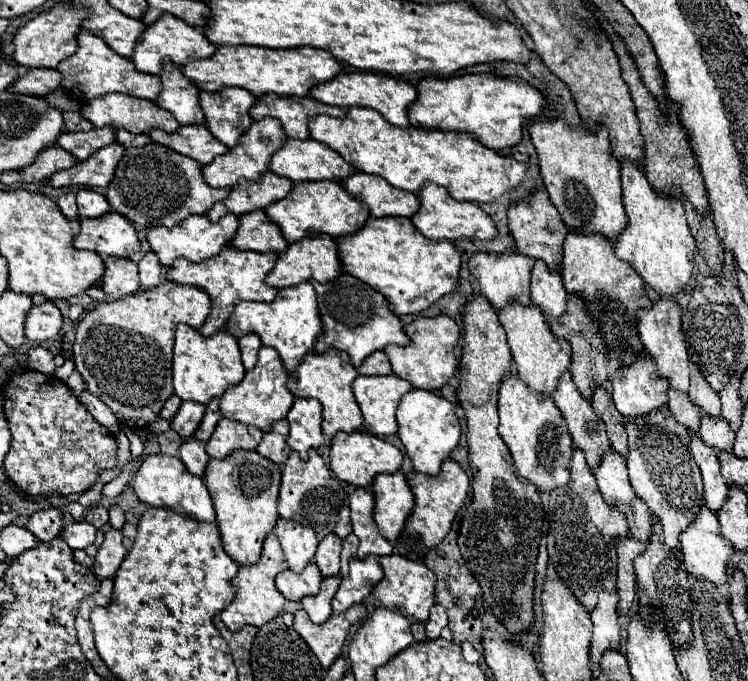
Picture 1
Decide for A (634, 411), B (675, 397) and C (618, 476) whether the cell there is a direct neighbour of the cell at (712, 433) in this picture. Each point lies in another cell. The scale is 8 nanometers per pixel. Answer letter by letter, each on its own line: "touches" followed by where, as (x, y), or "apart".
A: apart
B: touches (699, 424)
C: apart

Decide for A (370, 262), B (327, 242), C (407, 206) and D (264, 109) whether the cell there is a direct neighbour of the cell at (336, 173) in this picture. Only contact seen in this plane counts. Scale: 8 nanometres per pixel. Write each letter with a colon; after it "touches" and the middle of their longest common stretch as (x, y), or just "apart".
A: apart
B: apart
C: touches (348, 176)
D: touches (299, 139)

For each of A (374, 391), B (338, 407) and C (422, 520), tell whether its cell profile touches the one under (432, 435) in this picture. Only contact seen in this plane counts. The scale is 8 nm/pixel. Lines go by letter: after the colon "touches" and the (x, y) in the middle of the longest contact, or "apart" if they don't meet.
A: touches (397, 408)
B: apart
C: touches (431, 474)

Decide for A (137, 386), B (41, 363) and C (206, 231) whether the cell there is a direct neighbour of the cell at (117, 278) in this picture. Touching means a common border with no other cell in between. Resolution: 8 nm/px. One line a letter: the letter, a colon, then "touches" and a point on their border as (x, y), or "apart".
A: touches (124, 296)
B: apart
C: apart

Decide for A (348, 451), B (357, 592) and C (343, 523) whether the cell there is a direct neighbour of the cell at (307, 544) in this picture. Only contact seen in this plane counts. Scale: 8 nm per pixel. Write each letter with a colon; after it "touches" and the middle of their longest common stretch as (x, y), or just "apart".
A: apart
B: apart
C: apart

